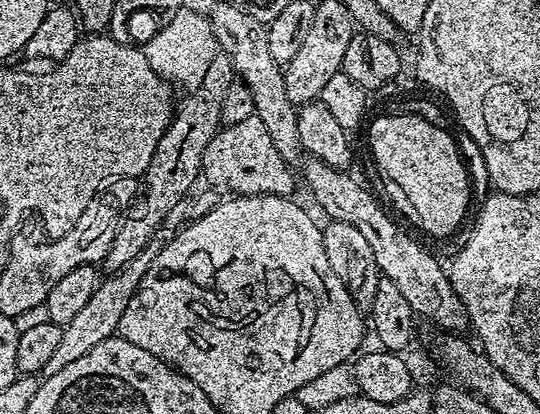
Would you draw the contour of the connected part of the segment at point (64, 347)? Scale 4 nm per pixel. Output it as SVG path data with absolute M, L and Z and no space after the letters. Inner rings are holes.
M155 236L128 264L107 273L99 281L96 292L92 292L92 296L88 299L88 304L84 304L83 310L74 319L68 320L66 326L62 327L60 344L56 348L56 353L49 358L48 364L44 364L42 369L41 377L43 379L56 376L56 372L61 372L67 364L72 364L76 360L80 360L80 356L92 352L92 348L96 348L96 344L118 334L120 316L124 316L124 308L128 308L128 300L132 300L132 296L138 290L140 280L144 280L144 272L148 272L152 260L156 260L156 256L162 251L163 245L163 239Z

